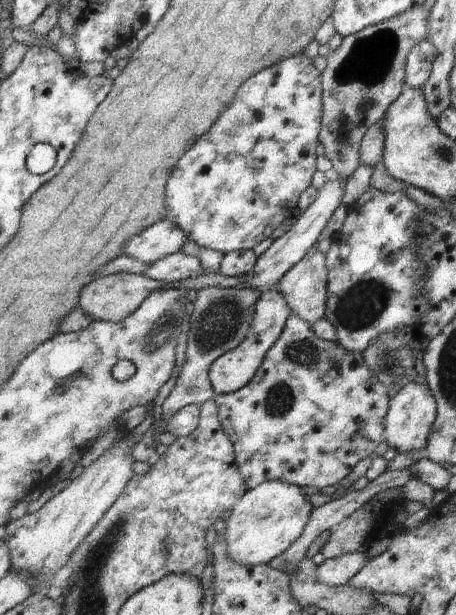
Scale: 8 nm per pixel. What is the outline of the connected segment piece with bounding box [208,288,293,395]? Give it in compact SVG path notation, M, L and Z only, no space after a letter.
M277 288L262 292L255 306L253 324L251 324L249 334L247 334L243 344L235 348L235 350L220 356L211 366L208 376L217 395L237 392L245 388L253 380L253 377L261 368L266 354L282 337L283 330L286 329L287 320L289 320L292 313L285 296Z

